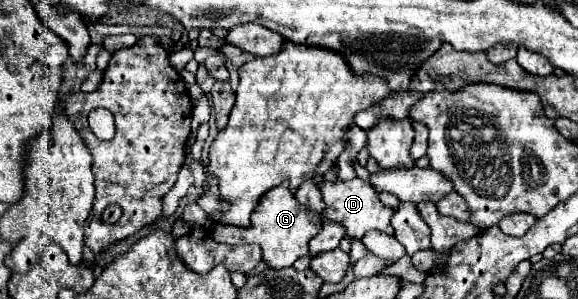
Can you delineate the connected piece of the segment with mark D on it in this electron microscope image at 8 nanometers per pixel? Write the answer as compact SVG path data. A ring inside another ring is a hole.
M352 178L352 180L336 180L336 182L320 182L320 192L322 192L322 200L326 204L326 210L324 210L324 216L334 220L334 222L340 222L344 228L346 228L346 234L348 238L362 238L368 230L380 230L380 232L386 232L386 234L392 234L392 226L390 226L390 218L392 218L392 210L386 208L376 190L360 180L360 178Z

